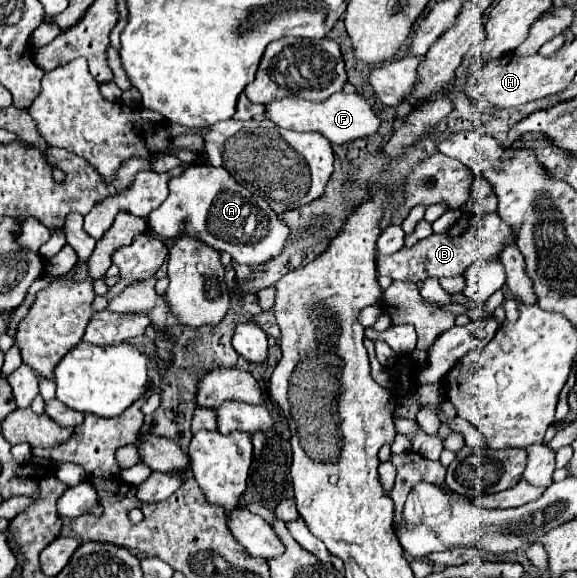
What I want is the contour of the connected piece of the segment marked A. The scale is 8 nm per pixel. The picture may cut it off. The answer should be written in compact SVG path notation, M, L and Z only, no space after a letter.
M195 163L169 181L169 197L161 207L151 211L149 227L167 239L187 229L189 235L197 235L211 247L231 253L233 261L243 265L261 265L281 255L291 233L287 223L263 197L239 185L223 167L205 163Z

